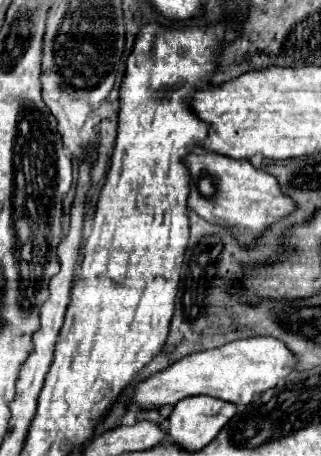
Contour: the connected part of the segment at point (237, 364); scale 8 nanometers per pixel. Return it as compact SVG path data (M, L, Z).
M254 336L236 340L232 344L224 344L214 350L196 352L178 360L170 368L140 382L130 400L138 404L142 410L160 408L162 404L176 404L186 396L198 396L198 394L222 398L232 404L248 404L256 394L274 388L294 370L296 370L296 356L292 356L292 352L286 348L284 342L270 336Z

